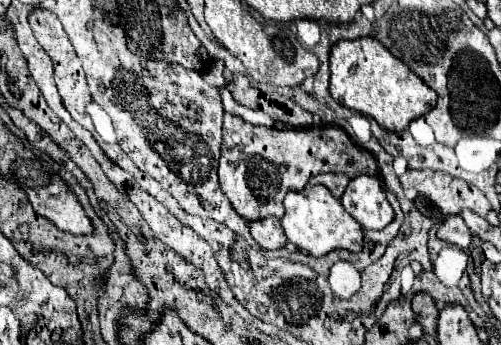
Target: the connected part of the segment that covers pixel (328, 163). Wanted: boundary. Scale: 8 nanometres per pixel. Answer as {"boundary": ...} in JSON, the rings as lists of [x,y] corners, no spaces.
{"boundary":[[[224,115],[224,145],[218,167],[220,187],[230,199],[234,211],[246,221],[266,217],[280,219],[286,193],[300,191],[308,179],[320,173],[344,173],[354,179],[358,175],[378,175],[376,159],[370,151],[354,143],[348,133],[334,125],[310,129],[268,129],[246,123],[242,117]]]}

